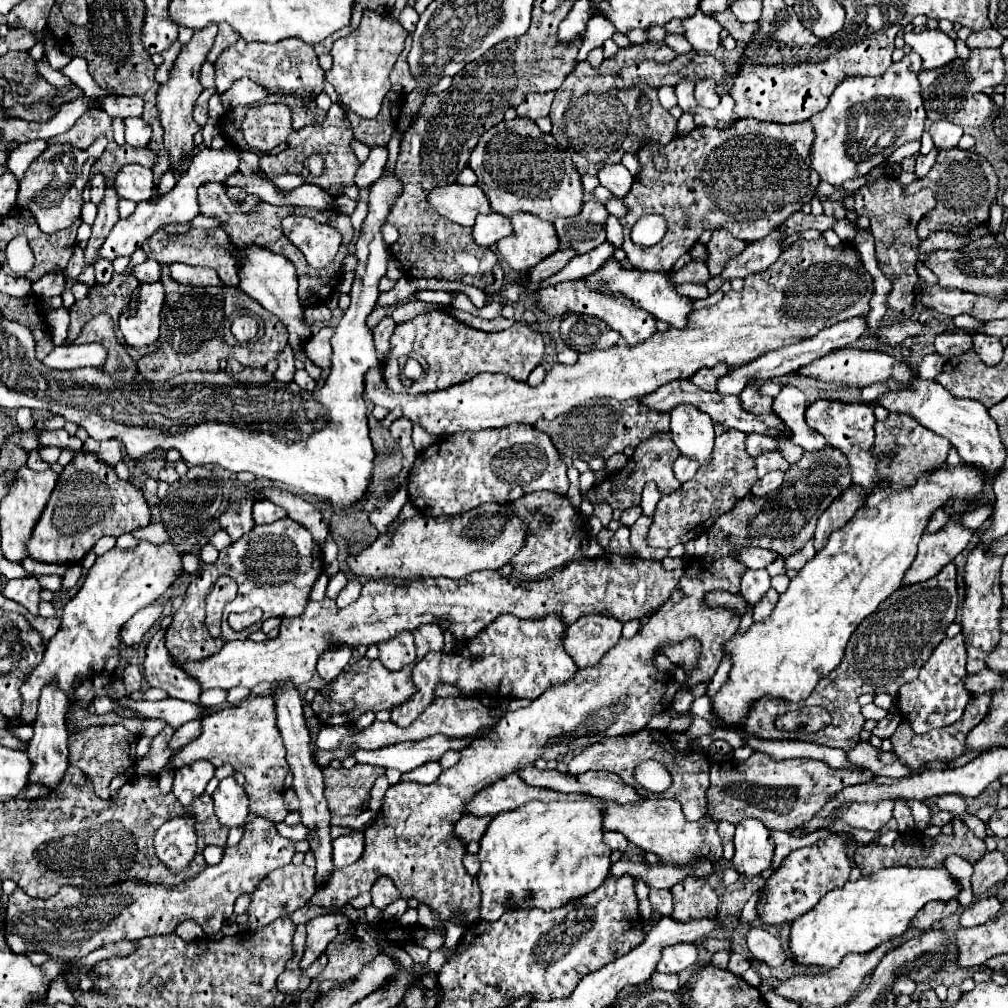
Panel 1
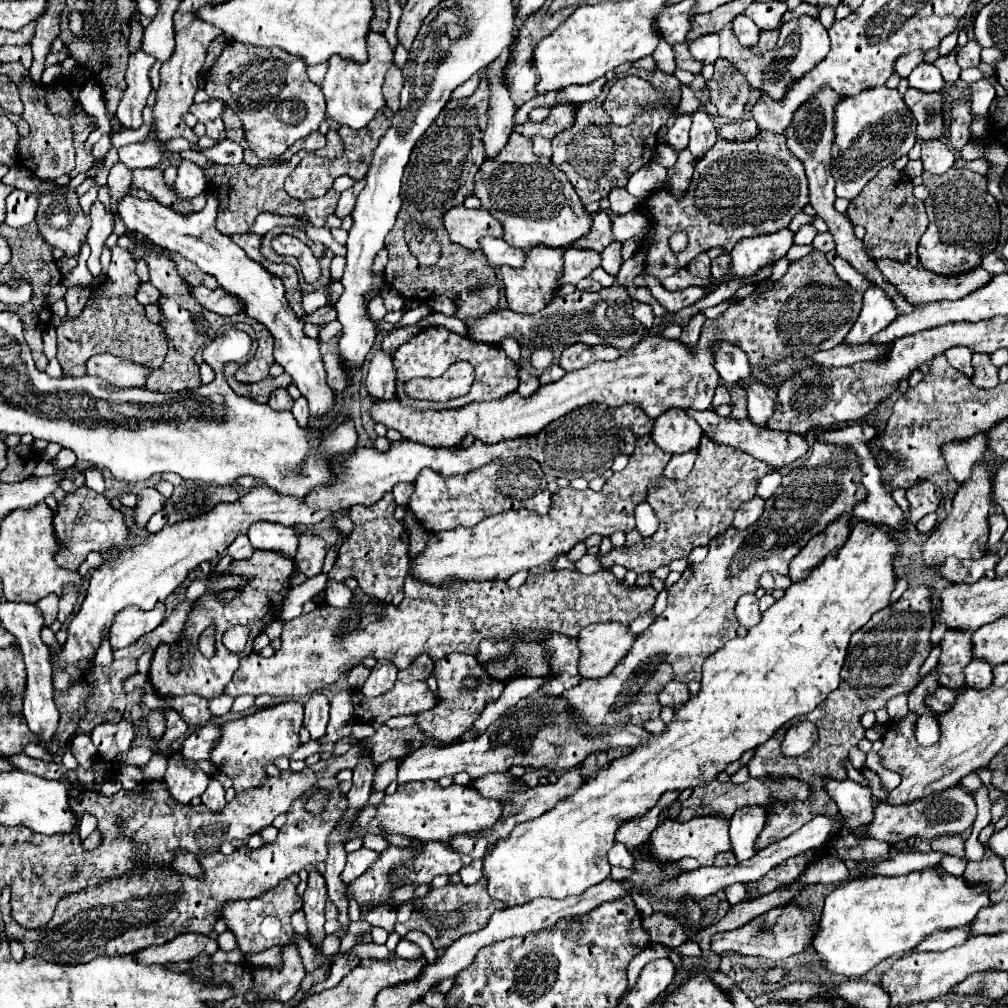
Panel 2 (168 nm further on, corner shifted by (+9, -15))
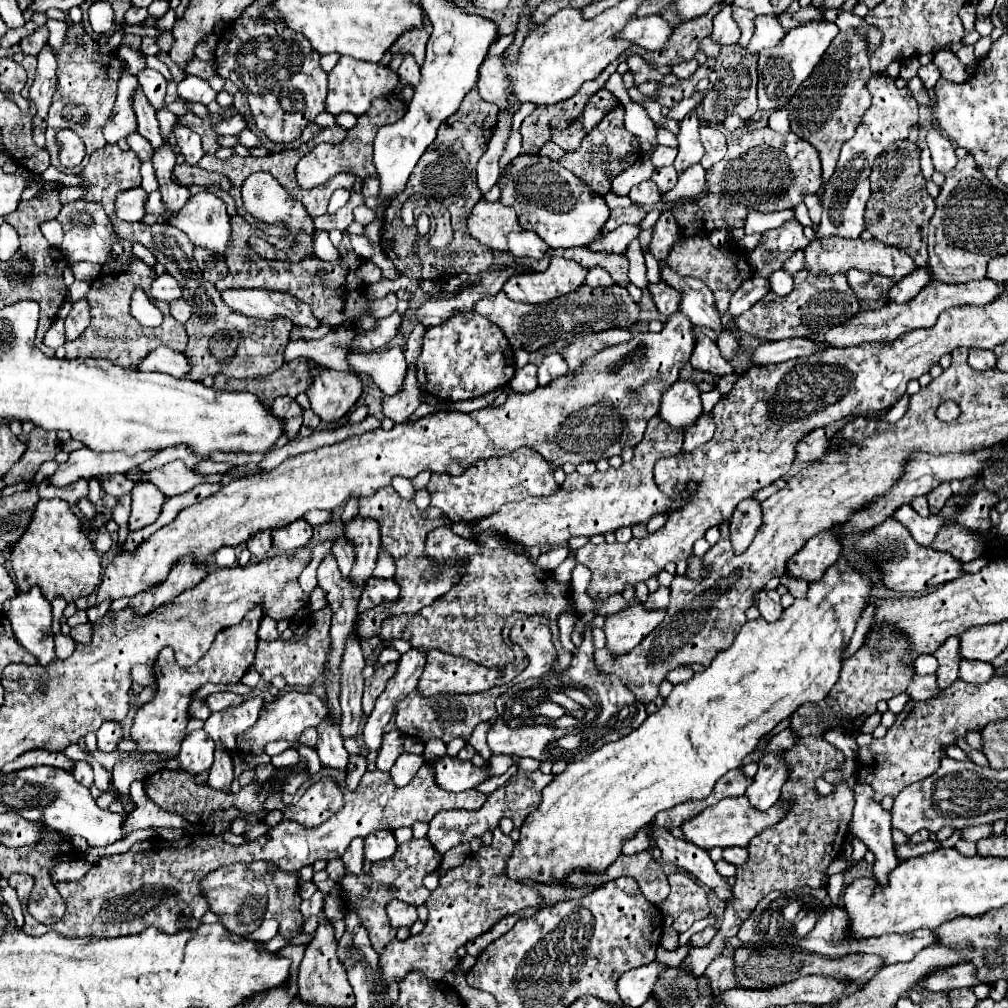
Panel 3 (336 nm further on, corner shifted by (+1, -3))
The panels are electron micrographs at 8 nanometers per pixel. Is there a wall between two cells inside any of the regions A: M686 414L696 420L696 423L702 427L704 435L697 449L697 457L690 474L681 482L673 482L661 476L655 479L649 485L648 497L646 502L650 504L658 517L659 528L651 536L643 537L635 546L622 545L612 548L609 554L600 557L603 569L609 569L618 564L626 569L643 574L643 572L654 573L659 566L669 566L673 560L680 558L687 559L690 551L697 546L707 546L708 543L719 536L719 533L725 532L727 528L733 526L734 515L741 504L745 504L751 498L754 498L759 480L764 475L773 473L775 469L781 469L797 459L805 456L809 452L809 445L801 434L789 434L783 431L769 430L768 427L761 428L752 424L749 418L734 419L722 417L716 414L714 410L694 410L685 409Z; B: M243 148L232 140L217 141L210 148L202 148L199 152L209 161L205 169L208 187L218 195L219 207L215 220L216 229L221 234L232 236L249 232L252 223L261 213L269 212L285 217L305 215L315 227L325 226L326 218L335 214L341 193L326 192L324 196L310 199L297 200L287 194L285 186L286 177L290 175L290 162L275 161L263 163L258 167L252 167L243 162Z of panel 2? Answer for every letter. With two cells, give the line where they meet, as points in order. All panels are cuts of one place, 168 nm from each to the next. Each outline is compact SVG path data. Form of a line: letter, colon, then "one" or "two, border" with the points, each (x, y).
A: two, border (704, 435), (716, 443), (739, 448), (767, 463), (774, 469)
B: two, border (242, 162), (225, 165), (210, 163)

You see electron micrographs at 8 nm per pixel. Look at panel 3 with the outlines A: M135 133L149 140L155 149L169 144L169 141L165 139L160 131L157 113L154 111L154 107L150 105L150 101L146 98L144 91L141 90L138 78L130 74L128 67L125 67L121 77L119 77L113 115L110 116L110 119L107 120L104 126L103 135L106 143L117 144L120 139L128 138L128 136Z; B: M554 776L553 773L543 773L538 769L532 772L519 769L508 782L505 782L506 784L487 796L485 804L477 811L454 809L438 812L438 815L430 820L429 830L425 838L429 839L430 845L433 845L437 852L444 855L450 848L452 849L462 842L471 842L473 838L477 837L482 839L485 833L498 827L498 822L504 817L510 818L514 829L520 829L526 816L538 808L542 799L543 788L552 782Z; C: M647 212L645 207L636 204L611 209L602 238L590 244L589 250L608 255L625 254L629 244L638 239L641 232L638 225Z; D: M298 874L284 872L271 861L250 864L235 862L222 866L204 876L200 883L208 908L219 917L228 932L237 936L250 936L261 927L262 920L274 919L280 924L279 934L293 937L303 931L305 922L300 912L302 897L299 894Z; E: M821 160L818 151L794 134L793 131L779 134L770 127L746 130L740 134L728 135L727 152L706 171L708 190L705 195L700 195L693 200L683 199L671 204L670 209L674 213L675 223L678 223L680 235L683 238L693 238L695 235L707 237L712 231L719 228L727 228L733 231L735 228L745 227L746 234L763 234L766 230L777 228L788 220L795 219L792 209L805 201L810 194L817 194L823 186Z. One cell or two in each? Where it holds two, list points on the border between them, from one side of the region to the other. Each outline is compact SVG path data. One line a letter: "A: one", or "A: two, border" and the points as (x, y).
A: two, border (140, 89), (137, 88), (131, 98), (136, 117), (137, 132)
B: one
C: two, border (637, 225), (622, 223), (604, 232)
D: one
E: two, border (791, 209), (770, 212), (750, 211), (744, 220), (745, 226)

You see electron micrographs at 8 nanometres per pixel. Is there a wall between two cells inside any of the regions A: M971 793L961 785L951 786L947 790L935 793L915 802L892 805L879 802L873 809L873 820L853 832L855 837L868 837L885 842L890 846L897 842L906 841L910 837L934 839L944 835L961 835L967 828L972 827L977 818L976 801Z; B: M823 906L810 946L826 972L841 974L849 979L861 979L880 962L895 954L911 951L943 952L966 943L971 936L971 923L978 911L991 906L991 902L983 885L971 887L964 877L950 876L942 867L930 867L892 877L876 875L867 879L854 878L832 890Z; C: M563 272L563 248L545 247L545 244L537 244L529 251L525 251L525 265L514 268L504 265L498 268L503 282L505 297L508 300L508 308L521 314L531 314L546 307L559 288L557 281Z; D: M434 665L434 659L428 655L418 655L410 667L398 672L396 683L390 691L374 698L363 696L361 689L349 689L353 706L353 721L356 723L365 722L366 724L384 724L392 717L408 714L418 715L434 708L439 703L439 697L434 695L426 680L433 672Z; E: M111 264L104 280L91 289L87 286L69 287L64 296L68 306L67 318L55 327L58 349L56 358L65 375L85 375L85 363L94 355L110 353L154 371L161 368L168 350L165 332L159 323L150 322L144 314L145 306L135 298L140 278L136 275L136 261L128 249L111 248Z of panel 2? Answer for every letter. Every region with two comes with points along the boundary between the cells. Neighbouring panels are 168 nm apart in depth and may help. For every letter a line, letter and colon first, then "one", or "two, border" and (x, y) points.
A: one
B: two, border (970, 925), (934, 930), (914, 950)
C: one
D: one
E: two, border (92, 289), (81, 312), (74, 317), (67, 318)

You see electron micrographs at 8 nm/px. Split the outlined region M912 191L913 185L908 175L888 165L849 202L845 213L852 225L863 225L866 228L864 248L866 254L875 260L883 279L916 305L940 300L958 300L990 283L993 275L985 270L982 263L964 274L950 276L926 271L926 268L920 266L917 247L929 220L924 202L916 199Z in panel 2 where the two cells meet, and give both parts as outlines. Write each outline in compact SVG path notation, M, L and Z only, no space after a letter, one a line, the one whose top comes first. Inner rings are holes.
M888 165L849 202L845 214L850 218L852 225L863 225L866 228L864 248L873 260L890 259L910 263L915 267L920 266L917 247L929 220L924 202L916 199L912 191L913 185L908 175Z
M890 259L875 260L875 265L887 283L895 287L896 291L900 292L909 302L916 305L934 303L940 300L958 300L972 292L976 292L982 286L986 286L993 278L993 275L985 270L982 263L964 274L950 276L939 275L936 272L926 271L926 268L921 266L915 267L910 263L901 263Z

